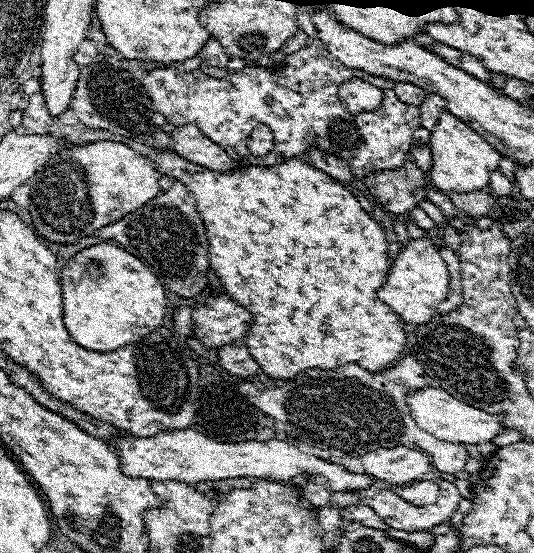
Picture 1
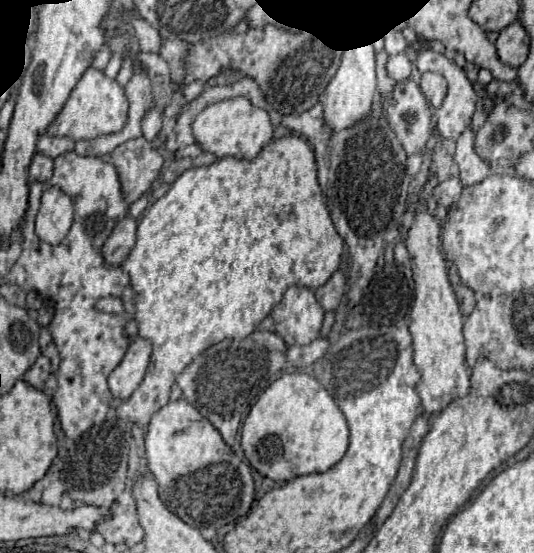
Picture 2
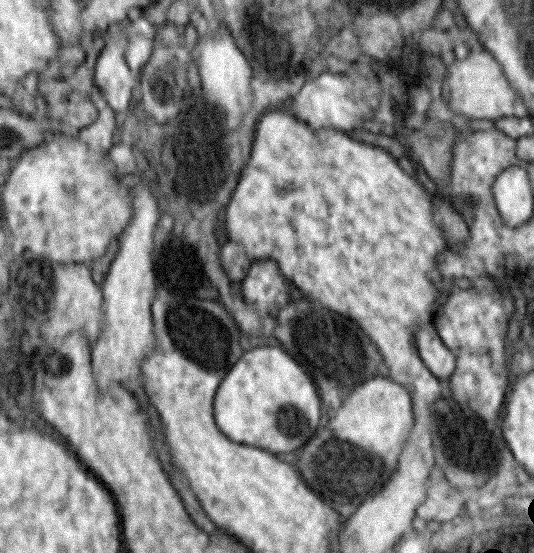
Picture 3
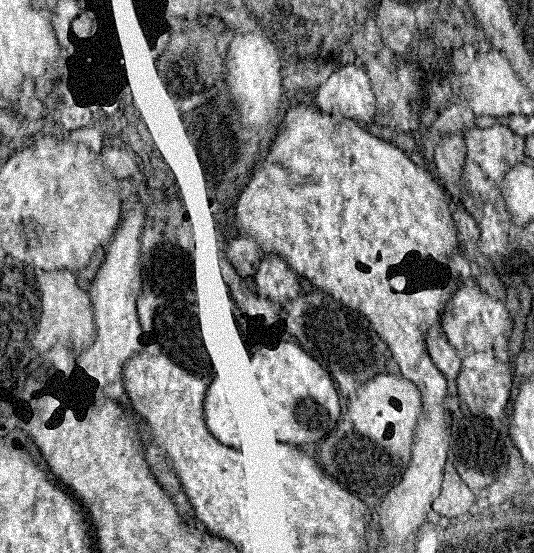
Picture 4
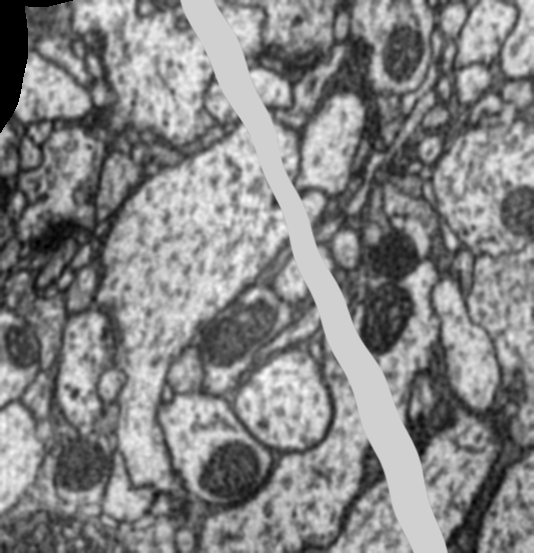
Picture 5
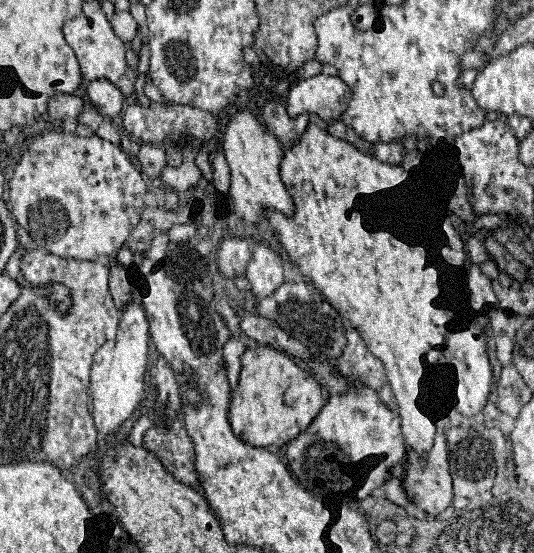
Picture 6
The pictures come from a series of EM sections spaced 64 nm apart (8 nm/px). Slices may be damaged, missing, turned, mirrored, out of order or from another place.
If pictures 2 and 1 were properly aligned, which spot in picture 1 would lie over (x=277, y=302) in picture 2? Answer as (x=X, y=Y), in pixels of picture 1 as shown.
(x=239, y=302)

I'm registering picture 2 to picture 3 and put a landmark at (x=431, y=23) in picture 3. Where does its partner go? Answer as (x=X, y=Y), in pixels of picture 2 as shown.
(x=141, y=45)

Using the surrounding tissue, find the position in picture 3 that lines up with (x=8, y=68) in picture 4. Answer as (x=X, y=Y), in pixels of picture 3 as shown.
(x=11, y=67)

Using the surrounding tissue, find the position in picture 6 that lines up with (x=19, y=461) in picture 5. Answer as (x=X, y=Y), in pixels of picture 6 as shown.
(x=532, y=449)

